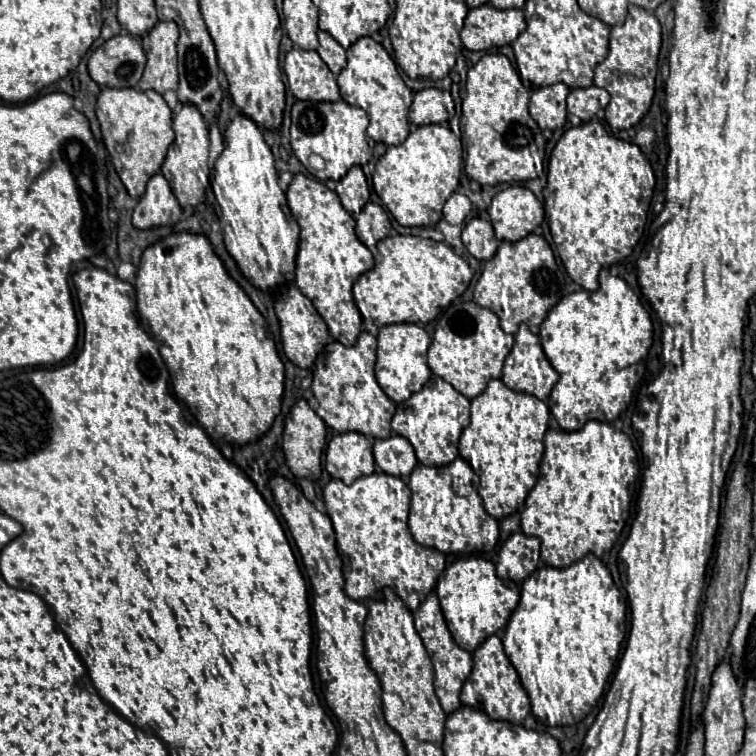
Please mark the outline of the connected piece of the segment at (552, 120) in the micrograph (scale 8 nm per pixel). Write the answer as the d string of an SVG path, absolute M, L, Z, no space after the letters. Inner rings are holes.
M564 83L540 87L532 93L530 99L530 115L538 123L540 129L562 129L568 117L566 111L566 95L570 89Z

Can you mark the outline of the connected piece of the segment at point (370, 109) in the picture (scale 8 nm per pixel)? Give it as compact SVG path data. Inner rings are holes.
M360 37L348 49L348 65L338 75L340 95L348 105L356 105L368 113L368 137L384 145L398 145L408 135L408 111L412 91L402 81L392 57L372 37Z

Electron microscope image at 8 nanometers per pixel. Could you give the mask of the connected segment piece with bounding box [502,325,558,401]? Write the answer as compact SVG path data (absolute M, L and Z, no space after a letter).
M526 325L516 333L516 343L504 361L502 381L512 391L534 395L540 401L548 399L558 381L558 373L546 359L538 335L530 333Z

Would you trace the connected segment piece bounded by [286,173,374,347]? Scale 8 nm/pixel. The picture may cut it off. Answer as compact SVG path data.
M302 173L294 175L288 193L288 207L300 225L300 247L296 257L294 285L306 295L328 325L334 341L352 347L362 331L362 315L352 297L354 281L374 267L374 257L354 233L352 215L340 205L340 199L318 179Z

